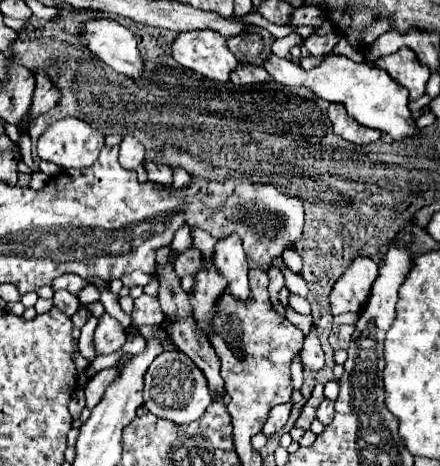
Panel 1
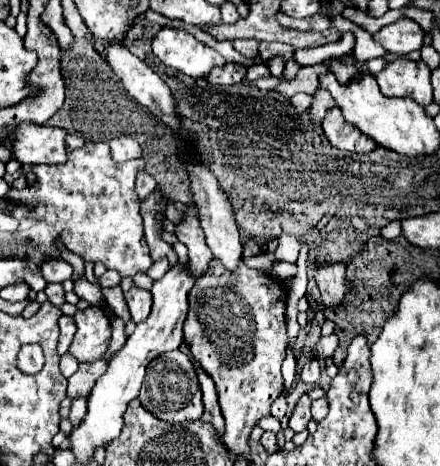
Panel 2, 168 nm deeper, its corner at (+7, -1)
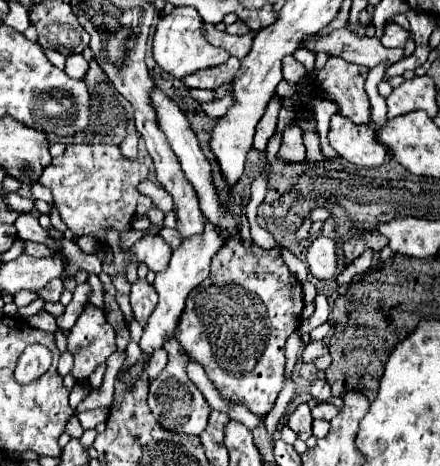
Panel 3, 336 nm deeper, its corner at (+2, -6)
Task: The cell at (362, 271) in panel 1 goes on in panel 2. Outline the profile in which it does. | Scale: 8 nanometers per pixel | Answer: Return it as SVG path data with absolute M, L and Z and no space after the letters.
M331 264L315 272L315 280L321 292L323 308L337 308L343 304L345 294L349 292L349 282L345 282L345 264Z

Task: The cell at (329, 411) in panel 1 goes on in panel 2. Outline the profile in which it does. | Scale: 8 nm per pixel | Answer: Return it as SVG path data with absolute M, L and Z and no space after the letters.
M325 398L315 400L313 406L311 406L311 414L313 414L313 420L315 422L321 422L327 416L327 400Z

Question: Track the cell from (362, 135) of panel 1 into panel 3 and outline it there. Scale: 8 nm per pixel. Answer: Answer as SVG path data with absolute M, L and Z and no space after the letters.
M332 115L328 141L340 157L360 167L378 167L388 155L386 147L374 139L370 125L356 125L342 115Z

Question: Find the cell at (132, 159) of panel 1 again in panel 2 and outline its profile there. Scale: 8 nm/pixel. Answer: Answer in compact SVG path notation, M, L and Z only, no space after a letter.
M121 136L121 138L113 138L109 142L111 146L111 158L115 162L127 162L127 160L135 160L135 158L141 158L143 150L141 146L137 144L135 138L131 136Z

